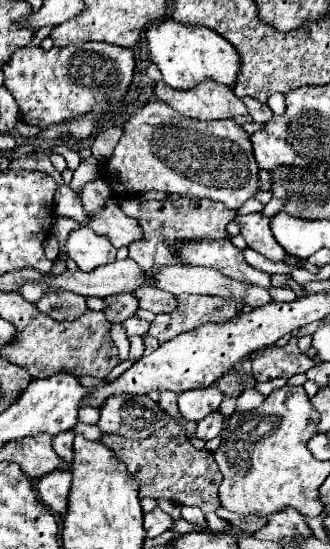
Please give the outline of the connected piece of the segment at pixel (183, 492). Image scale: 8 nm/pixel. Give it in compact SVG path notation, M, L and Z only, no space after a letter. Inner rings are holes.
M166 414L166 426L144 440L130 440L112 434L102 434L100 440L114 450L114 454L126 464L128 472L132 472L132 476L138 480L140 498L164 498L178 506L198 506L204 514L220 510L220 470L212 452L206 448L194 448L188 438L184 438L184 430L170 414Z

